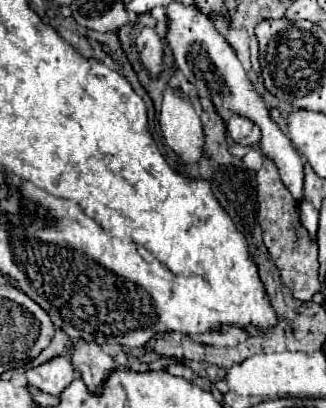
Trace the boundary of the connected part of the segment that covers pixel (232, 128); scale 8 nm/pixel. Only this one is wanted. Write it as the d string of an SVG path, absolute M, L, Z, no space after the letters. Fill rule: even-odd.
M230 116L230 120L226 122L226 132L230 134L232 142L242 146L256 146L260 142L258 126L242 116Z

